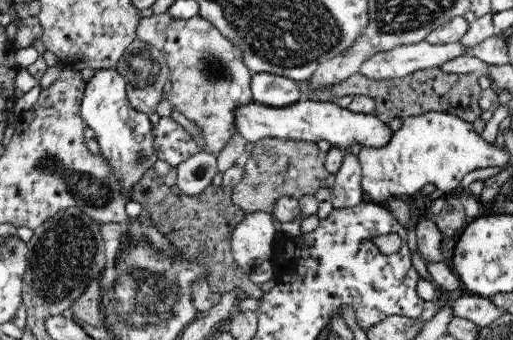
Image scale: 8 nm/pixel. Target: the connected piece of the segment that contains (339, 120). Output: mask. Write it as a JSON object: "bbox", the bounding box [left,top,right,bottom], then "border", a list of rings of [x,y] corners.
{"bbox":[233,99,394,148],"border":[[[253,99],[245,105],[233,109],[235,131],[239,132],[246,141],[259,141],[267,137],[279,139],[294,139],[297,141],[329,141],[332,147],[351,148],[355,143],[359,145],[379,148],[388,145],[394,131],[389,129],[377,113],[362,114],[343,108],[336,102],[320,102],[301,99],[285,107],[271,107],[257,103]]]}

